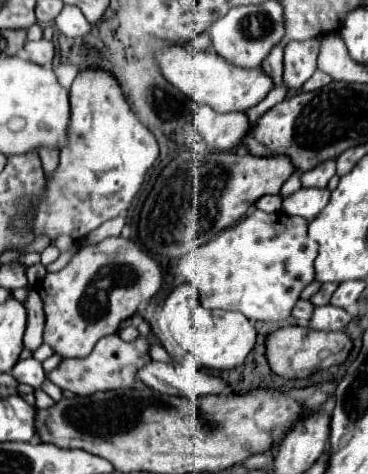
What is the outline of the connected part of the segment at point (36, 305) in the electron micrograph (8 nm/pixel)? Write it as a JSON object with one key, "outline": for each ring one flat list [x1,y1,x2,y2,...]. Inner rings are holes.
{"outline":[[33,288,29,290,23,306,27,310,27,328,25,328,23,342,25,342,25,348,29,348,33,352,43,342,41,334,43,334,43,322,45,322,45,318,43,318,43,302,41,302,39,294]]}

